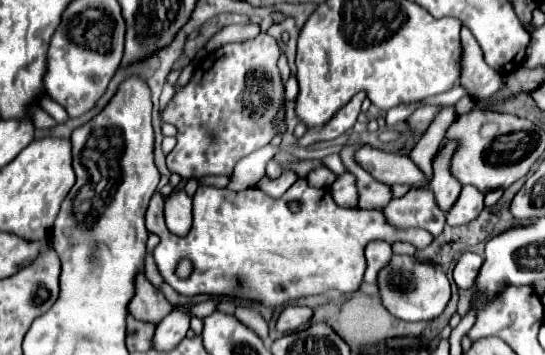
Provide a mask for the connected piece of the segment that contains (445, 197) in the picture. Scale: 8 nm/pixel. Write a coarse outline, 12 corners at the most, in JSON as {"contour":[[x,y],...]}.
{"contour":[[447,140],[433,158],[429,188],[443,212],[461,192],[451,174],[457,142]]}

